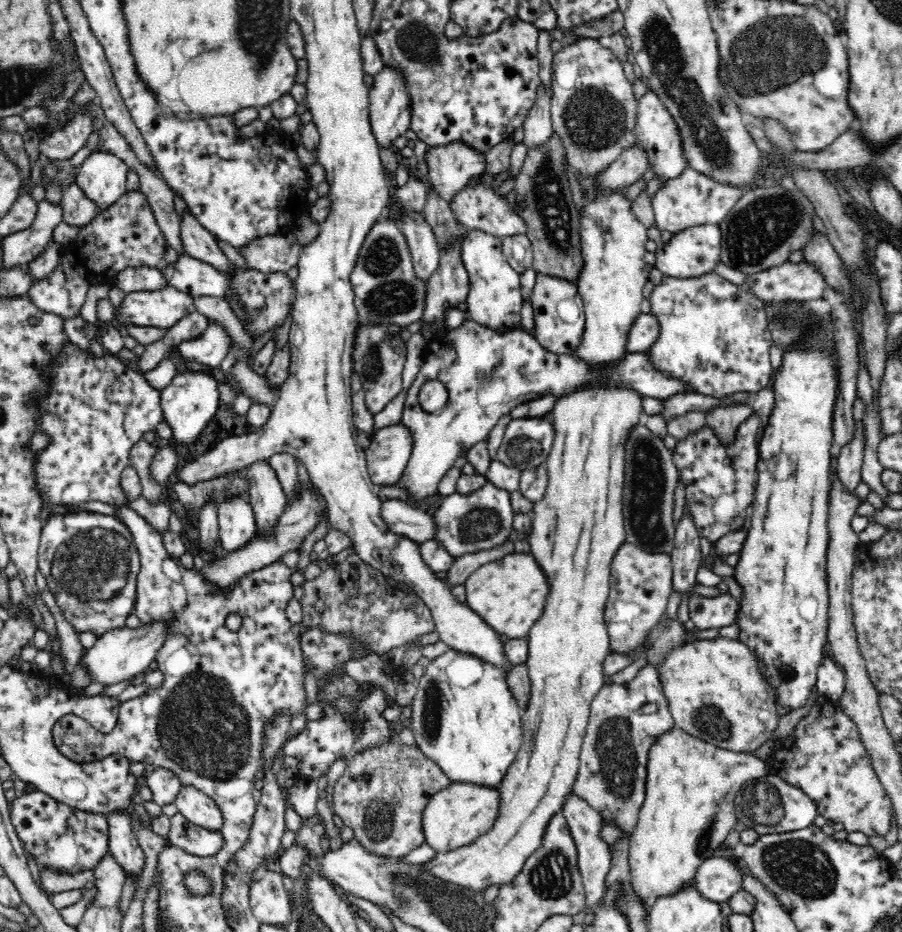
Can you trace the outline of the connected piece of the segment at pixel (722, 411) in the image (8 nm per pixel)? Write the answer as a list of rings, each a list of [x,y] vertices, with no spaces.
[[[733,403],[706,410],[705,419],[721,442],[728,444],[734,440],[740,422],[744,422],[754,412],[749,403]]]

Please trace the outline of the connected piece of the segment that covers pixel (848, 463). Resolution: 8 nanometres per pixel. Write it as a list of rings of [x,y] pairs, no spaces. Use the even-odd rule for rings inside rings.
[[[862,421],[857,422],[855,437],[840,450],[836,462],[836,478],[842,483],[844,491],[854,493],[861,480],[861,466],[863,463],[862,450],[864,437],[862,437]]]

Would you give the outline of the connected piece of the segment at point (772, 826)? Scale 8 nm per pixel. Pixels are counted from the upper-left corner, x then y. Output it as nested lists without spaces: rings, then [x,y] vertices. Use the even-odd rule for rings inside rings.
[[[773,774],[746,782],[737,798],[735,810],[740,828],[753,828],[759,835],[792,832],[812,827],[814,818],[818,816],[816,803],[808,795]]]

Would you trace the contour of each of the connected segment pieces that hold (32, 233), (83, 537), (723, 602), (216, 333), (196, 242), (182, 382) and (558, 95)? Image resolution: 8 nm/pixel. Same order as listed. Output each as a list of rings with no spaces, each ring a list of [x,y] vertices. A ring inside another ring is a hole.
[[[41,201],[37,205],[37,215],[30,228],[2,238],[1,270],[12,270],[35,260],[50,244],[54,228],[63,221],[61,205],[47,201]]]
[[[81,509],[54,516],[43,527],[38,554],[40,572],[64,619],[74,627],[76,634],[91,632],[98,638],[108,631],[126,627],[126,619],[135,612],[137,576],[141,562],[132,532],[117,516]]]
[[[692,593],[688,597],[690,622],[696,630],[724,628],[736,623],[738,600],[730,594],[704,597]]]
[[[210,321],[208,328],[198,338],[177,344],[176,356],[180,361],[219,368],[230,350],[230,340],[231,336],[224,327]]]
[[[184,210],[180,215],[180,229],[184,249],[190,257],[206,262],[220,271],[228,271],[231,263],[220,250],[217,238],[213,237],[200,221],[189,211]]]
[[[202,371],[184,372],[177,374],[172,383],[160,391],[160,409],[162,409],[162,420],[166,421],[171,429],[170,443],[182,450],[183,446],[192,448],[197,443],[199,436],[212,421],[222,401],[218,397],[218,384],[214,377]]]
[[[594,38],[572,40],[553,54],[551,119],[570,169],[579,180],[598,176],[635,144],[637,104],[632,84],[610,48]]]

